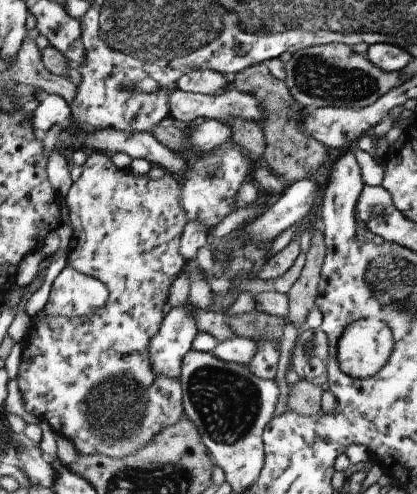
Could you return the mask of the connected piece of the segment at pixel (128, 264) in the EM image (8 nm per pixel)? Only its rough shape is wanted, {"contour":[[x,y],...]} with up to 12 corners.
{"contour":[[90,152],[64,197],[94,316],[34,315],[25,411],[77,453],[186,416],[153,368],[183,185]]}

